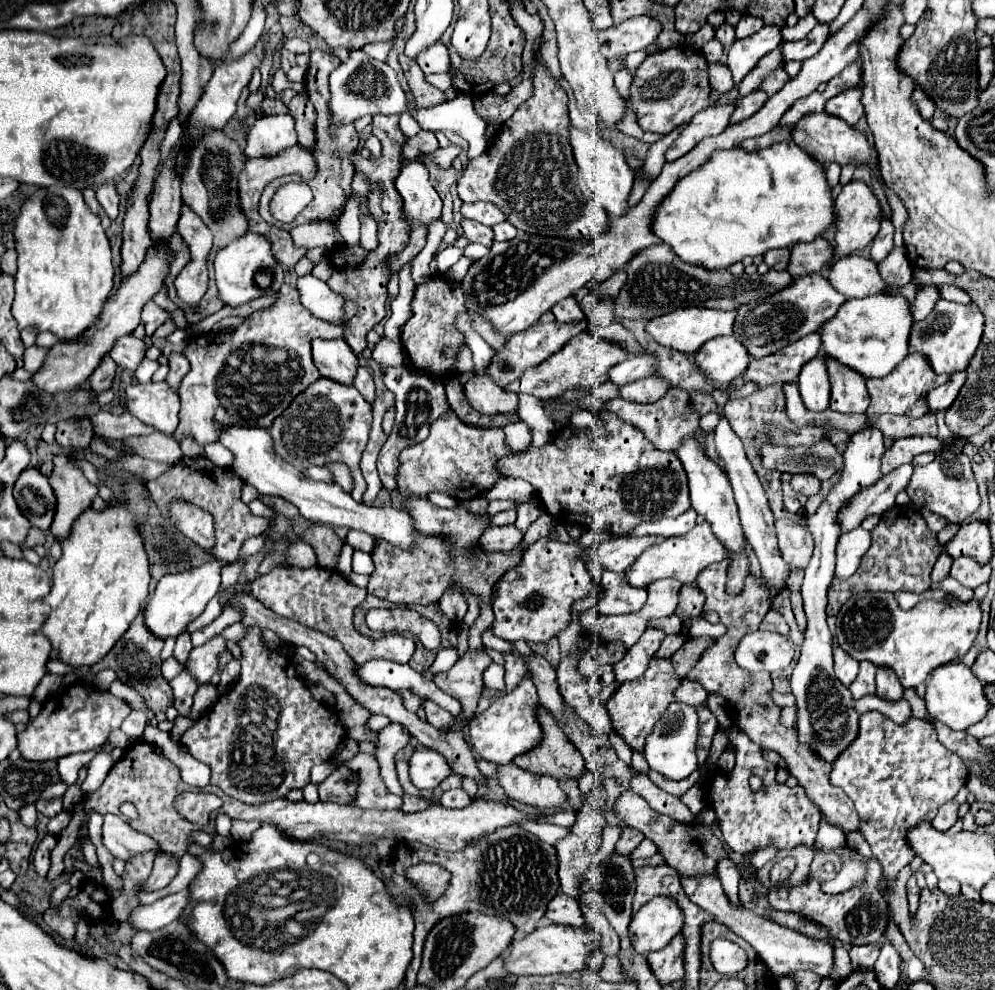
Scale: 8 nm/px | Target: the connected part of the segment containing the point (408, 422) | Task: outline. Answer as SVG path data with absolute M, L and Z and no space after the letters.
M383 368L381 372L385 374L385 386L395 394L395 408L397 416L395 416L395 426L391 436L387 438L385 446L379 452L379 460L377 460L377 470L383 482L383 488L391 490L397 488L397 468L399 468L399 452L407 446L413 446L421 440L427 438L429 434L429 424L435 422L445 410L449 410L449 402L445 400L445 386L439 378L433 378L433 374L417 374L413 368Z

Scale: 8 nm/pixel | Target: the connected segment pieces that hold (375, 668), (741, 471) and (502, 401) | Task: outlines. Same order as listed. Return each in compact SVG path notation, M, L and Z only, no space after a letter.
M373 658L357 666L357 676L361 676L361 680L365 682L371 682L373 686L385 686L391 690L417 690L417 694L437 702L439 706L445 706L445 710L449 710L451 714L461 714L461 704L453 696L445 694L435 682L425 682L423 676L407 664Z
M727 418L719 420L719 426L715 430L715 444L717 444L721 460L727 466L727 478L729 478L729 482L733 486L733 492L735 492L735 502L739 506L739 516L741 516L741 526L743 526L747 542L751 544L755 556L759 558L761 576L763 576L765 584L779 594L785 588L785 580L789 576L789 564L783 562L781 552L777 548L777 534L775 534L775 526L773 526L773 514L771 514L771 508L767 504L765 490L763 490L755 470L751 468L751 464L749 464L749 460L745 456L745 448L741 444L739 436L731 430Z
M475 374L465 384L465 398L481 414L511 414L519 410L519 398L505 392L487 376Z

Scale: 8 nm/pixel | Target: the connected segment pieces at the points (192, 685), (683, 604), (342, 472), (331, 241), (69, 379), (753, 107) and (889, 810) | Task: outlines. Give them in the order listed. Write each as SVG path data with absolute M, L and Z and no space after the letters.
M181 672L169 682L169 686L173 688L173 694L175 694L175 708L179 710L181 716L187 716L193 704L193 694L199 688L197 682L193 682L193 676L189 672Z
M691 582L689 586L683 586L681 592L679 592L680 616L677 615L677 618L682 622L681 624L683 624L683 620L698 617L703 610L703 604L705 604L705 596L697 588L697 582Z
M335 462L335 464L329 464L327 468L333 472L333 476L335 476L335 482L337 482L339 486L343 486L343 490L351 492L351 488L353 488L353 480L351 480L351 474L349 474L347 466L343 466L343 464Z
M313 222L305 226L297 226L291 230L293 242L303 248L315 248L315 246L327 246L327 248L337 248L343 246L343 238L337 232L335 226L327 222Z
M155 244L147 250L145 260L141 262L139 270L129 276L127 280L121 282L119 290L115 292L115 296L111 296L101 312L101 318L97 320L97 326L91 326L91 330L87 330L85 334L81 334L81 338L77 342L61 342L55 344L49 352L49 356L45 358L45 364L41 366L41 370L37 374L33 374L33 382L39 390L49 392L49 394L57 394L57 392L67 392L73 390L75 386L83 384L93 370L99 366L99 362L103 360L105 354L109 354L109 350L113 348L115 340L131 334L137 324L139 324L139 316L141 316L141 308L145 306L145 302L149 302L153 298L153 294L157 290L161 290L161 284L165 282L165 276L169 272L169 250L167 244Z
M755 90L755 92L751 92L749 96L741 98L741 100L739 100L739 106L737 106L735 112L731 114L731 122L741 122L741 120L753 116L757 110L761 110L761 106L767 102L767 98L769 98L769 96L767 96L763 90Z
M867 712L861 716L859 724L861 726L859 726L857 740L833 762L831 782L833 782L833 786L843 788L843 792L853 800L855 810L859 812L859 818L861 818L861 834L869 842L873 856L879 860L879 864L883 868L881 892L887 894L889 888L893 886L893 882L897 880L899 872L907 864L911 864L911 860L915 858L913 850L909 850L909 846L905 842L907 830L913 824L933 820L937 810L945 802L949 802L959 792L961 786L965 786L969 768L961 762L961 758L957 754L949 752L937 740L935 726L925 720L911 718L907 724L899 726L893 720L889 720L887 716L883 716L881 712Z

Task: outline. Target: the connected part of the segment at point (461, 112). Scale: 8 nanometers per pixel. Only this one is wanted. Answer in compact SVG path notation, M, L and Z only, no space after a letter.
M459 94L457 98L431 108L415 108L411 110L411 116L417 120L421 130L457 132L461 138L469 142L473 158L477 158L487 148L487 138L485 138L487 124L483 118L475 114L473 100L467 94Z

